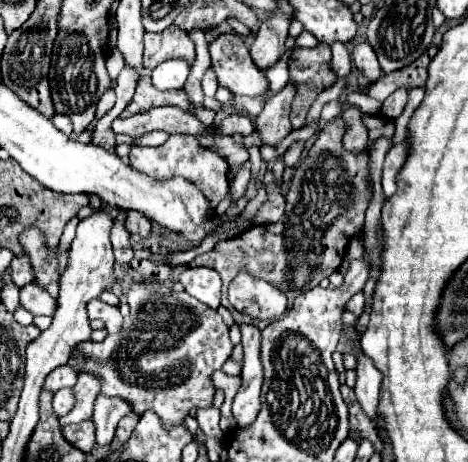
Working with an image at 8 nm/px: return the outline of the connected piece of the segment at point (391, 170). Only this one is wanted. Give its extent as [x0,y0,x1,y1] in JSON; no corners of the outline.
[383,143,405,197]

